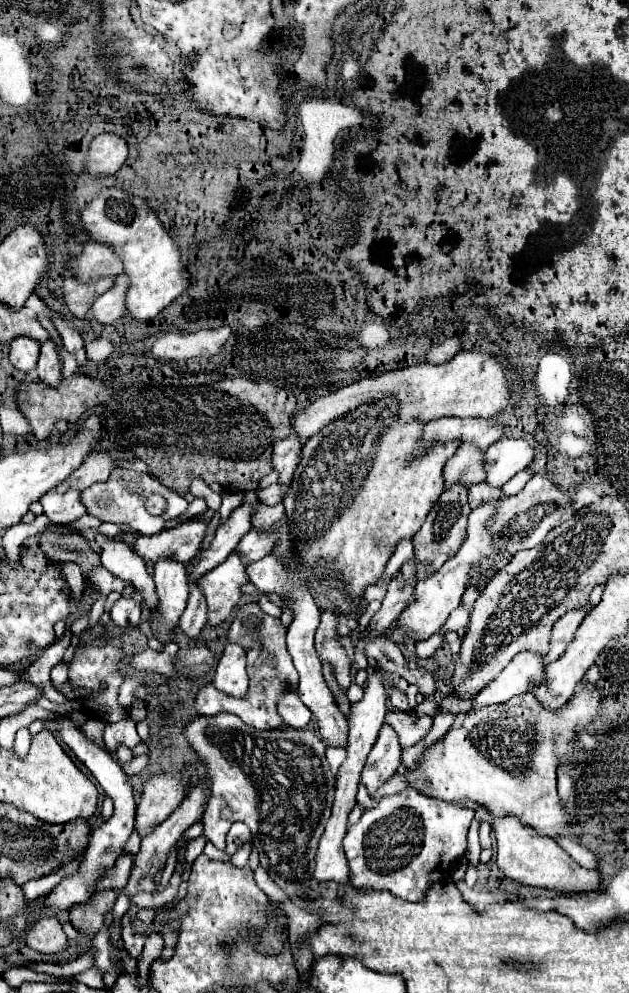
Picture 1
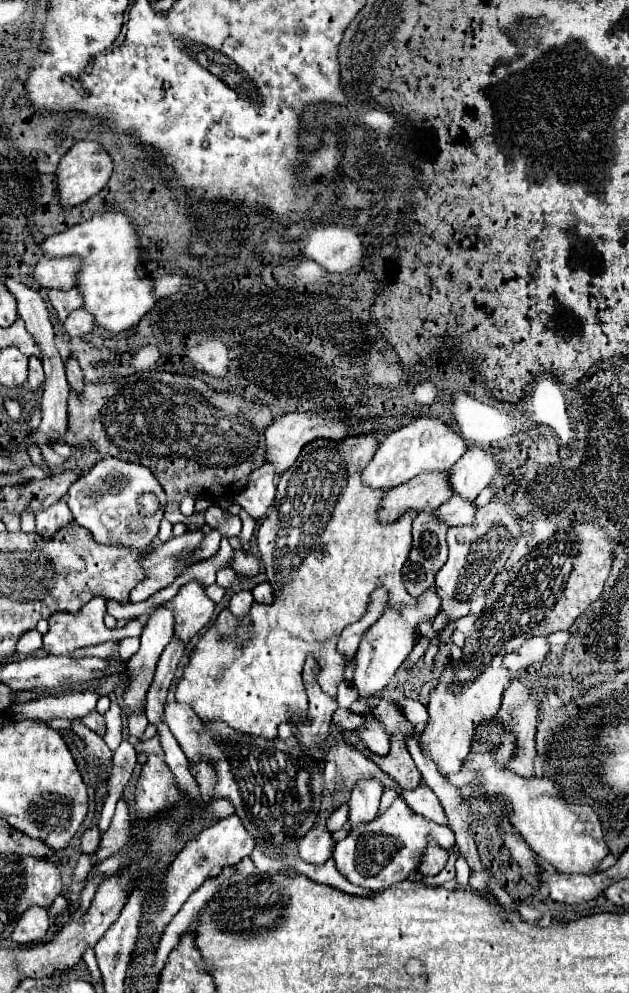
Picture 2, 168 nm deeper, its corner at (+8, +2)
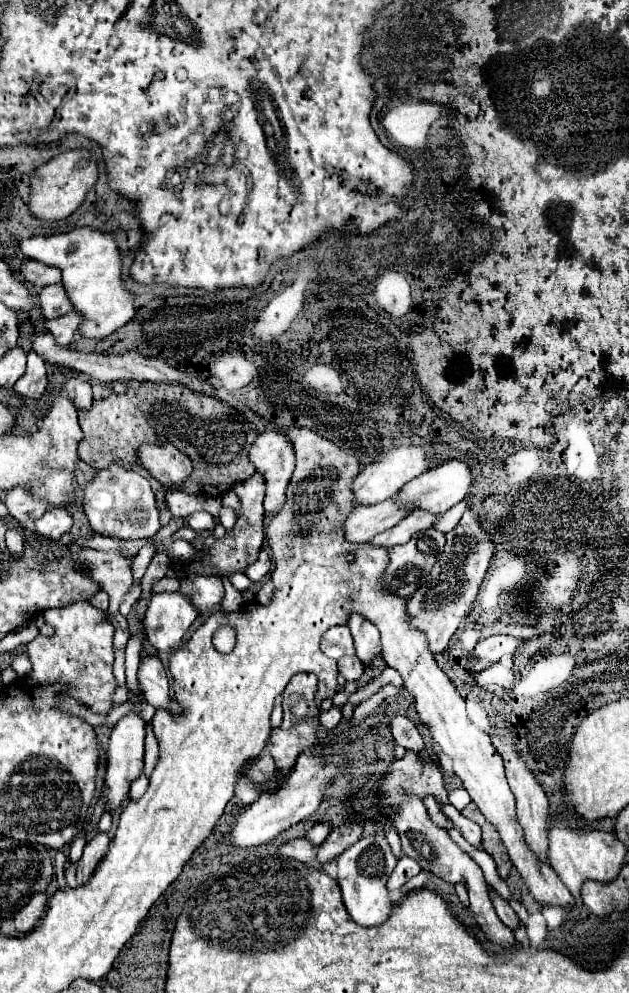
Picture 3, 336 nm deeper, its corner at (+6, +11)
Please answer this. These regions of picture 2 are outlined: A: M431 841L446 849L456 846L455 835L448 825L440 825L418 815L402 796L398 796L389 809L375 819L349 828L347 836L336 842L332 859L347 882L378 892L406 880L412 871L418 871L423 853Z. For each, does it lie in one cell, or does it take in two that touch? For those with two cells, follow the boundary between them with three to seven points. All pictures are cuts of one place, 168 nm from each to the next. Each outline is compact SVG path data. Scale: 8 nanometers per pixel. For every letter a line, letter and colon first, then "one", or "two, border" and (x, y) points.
A: one

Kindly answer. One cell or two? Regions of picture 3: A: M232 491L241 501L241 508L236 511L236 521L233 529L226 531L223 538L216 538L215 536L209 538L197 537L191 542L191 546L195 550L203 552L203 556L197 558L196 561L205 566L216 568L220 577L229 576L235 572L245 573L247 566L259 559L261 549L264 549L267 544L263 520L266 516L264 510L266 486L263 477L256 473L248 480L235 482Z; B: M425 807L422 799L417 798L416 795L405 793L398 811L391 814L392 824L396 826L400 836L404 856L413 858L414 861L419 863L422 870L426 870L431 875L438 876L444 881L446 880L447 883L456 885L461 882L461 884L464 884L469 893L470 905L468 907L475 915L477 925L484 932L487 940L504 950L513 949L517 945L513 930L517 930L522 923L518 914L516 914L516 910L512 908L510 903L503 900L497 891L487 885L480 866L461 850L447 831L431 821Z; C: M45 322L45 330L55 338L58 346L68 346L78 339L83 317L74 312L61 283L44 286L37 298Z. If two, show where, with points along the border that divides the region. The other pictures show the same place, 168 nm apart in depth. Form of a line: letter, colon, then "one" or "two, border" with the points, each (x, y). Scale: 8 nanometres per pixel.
A: one
B: two, border (490, 888), (488, 890), (489, 899), (492, 902), (496, 915), (512, 930)
C: two, border (72, 309), (63, 315), (46, 320)

